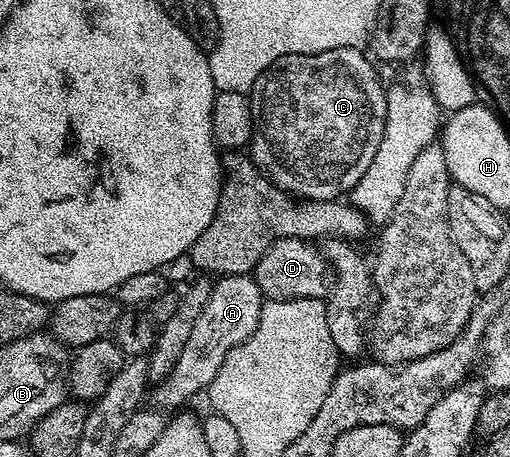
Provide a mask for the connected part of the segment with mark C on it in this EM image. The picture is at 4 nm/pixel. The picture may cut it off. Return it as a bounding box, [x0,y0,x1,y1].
[251,48,387,200]

